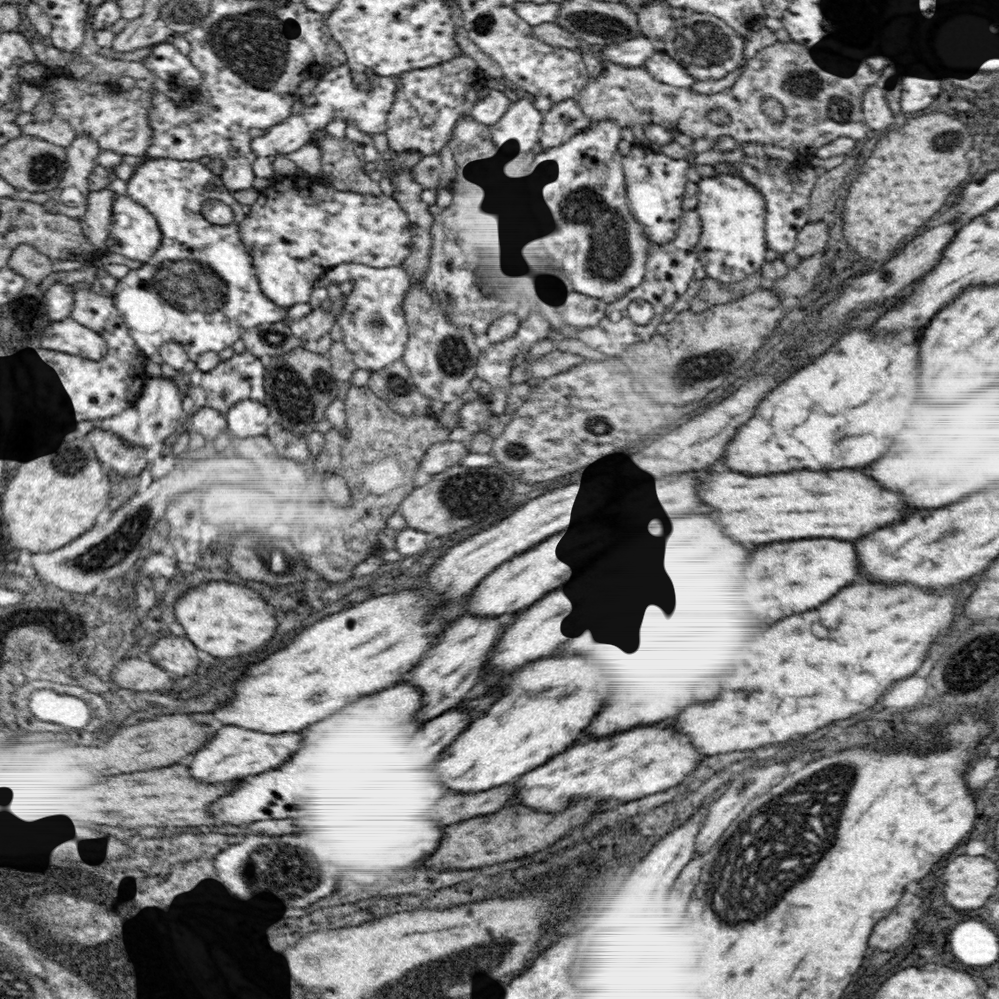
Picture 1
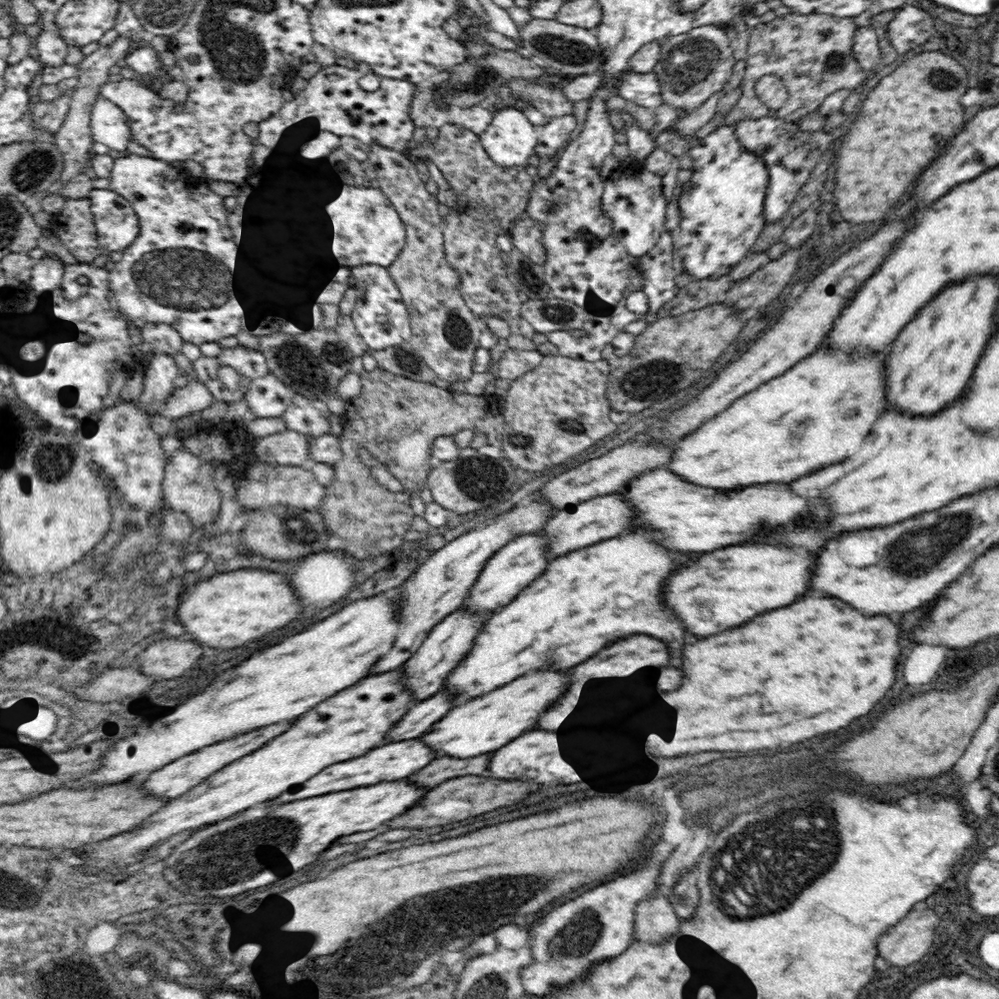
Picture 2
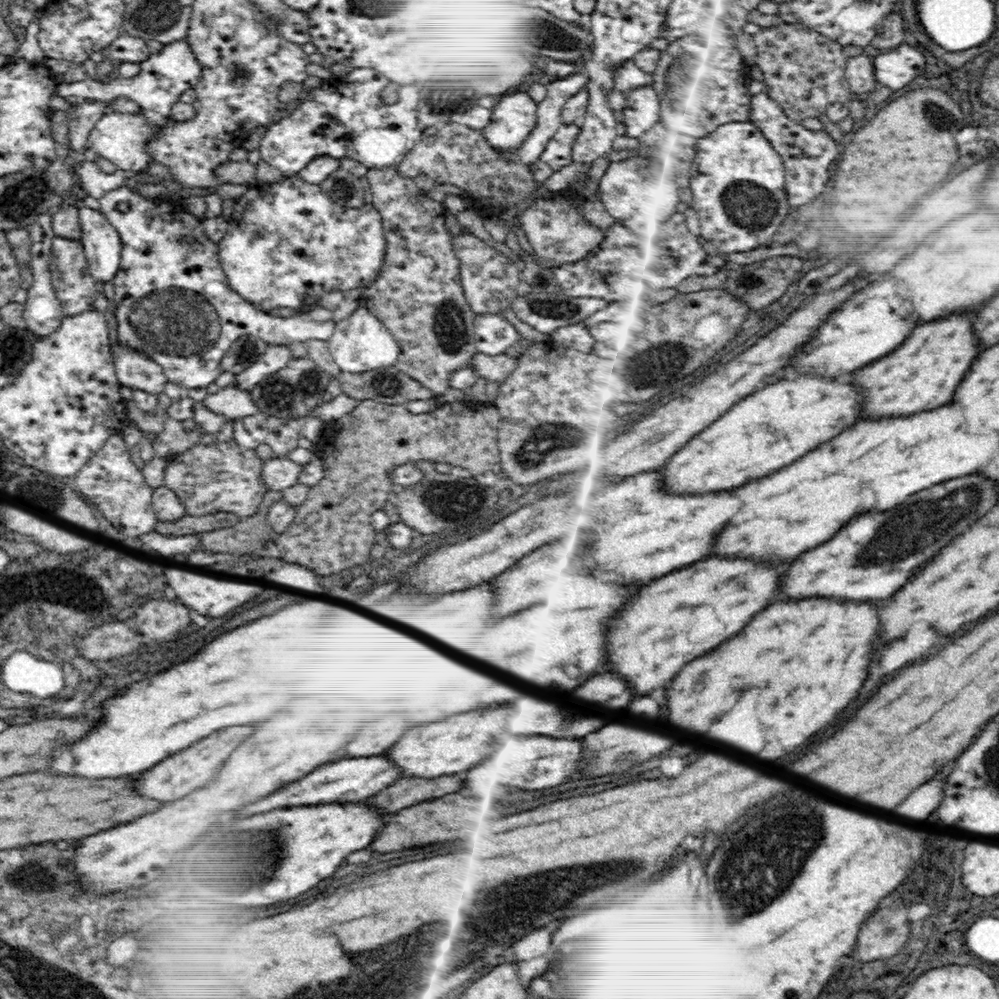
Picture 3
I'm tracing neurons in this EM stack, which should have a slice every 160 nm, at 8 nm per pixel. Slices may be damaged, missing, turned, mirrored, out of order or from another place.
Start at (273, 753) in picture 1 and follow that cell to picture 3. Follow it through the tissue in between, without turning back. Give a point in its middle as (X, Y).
(187, 771)

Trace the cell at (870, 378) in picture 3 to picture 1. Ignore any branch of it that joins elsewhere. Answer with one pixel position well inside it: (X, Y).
(968, 345)

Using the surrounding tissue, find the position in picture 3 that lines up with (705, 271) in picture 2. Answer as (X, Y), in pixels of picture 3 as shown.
(730, 253)

